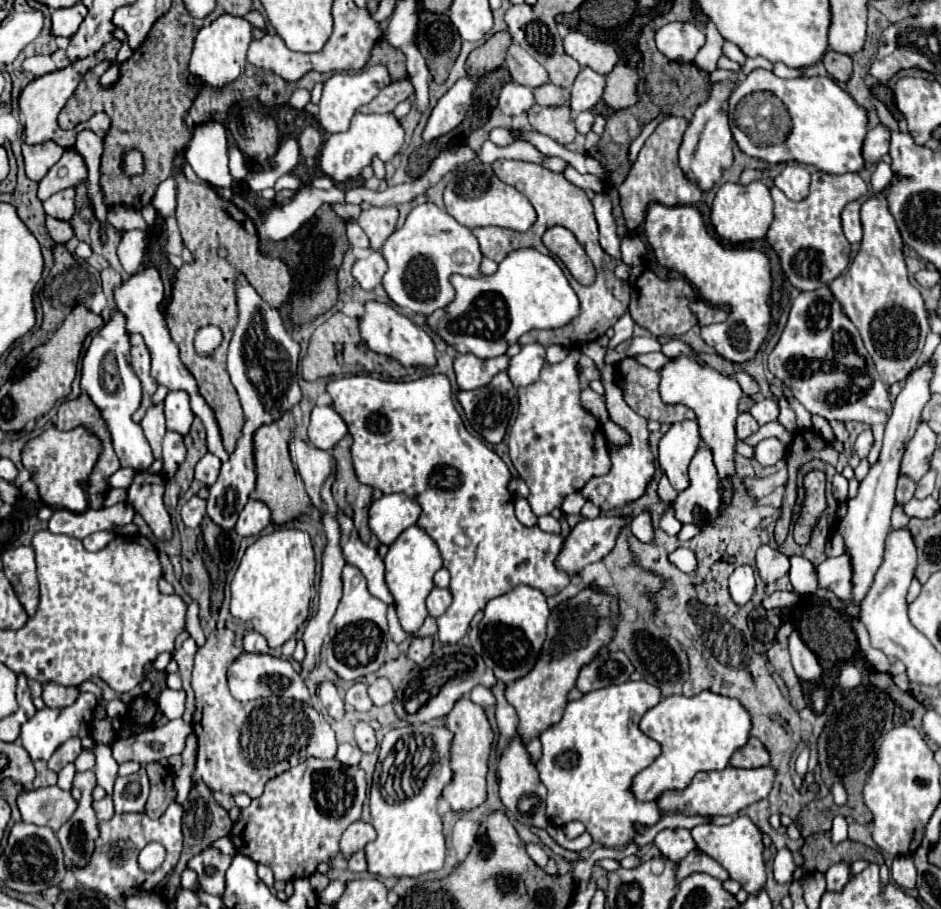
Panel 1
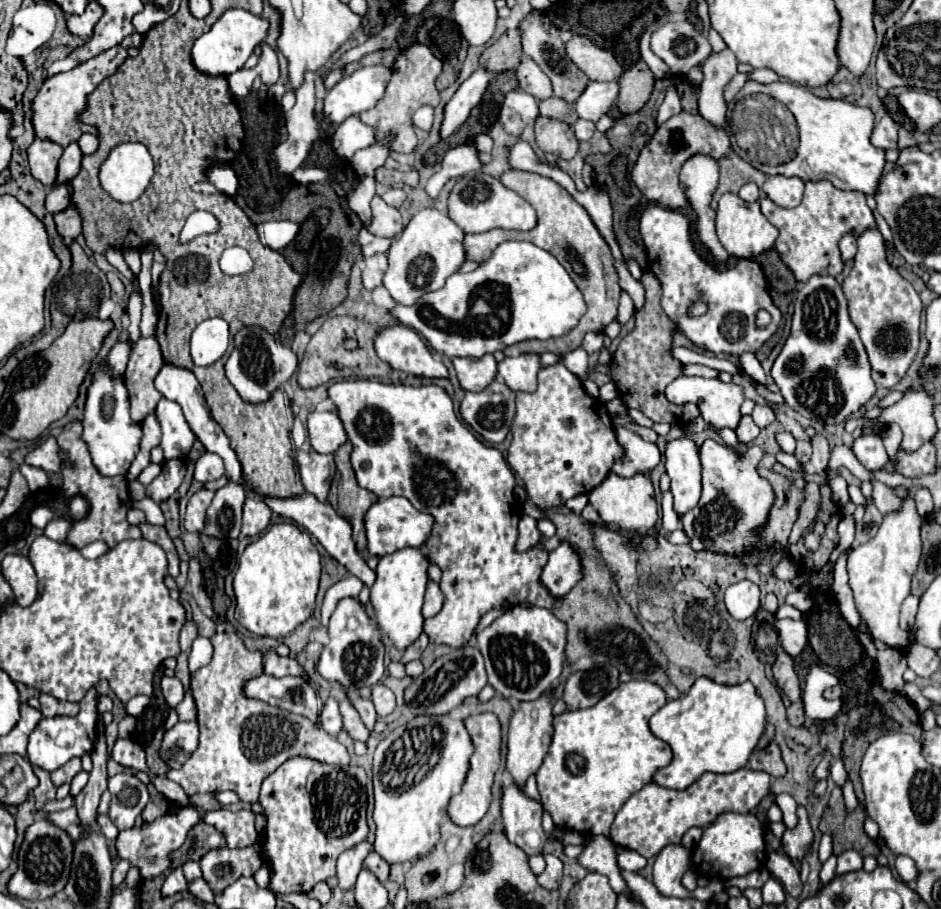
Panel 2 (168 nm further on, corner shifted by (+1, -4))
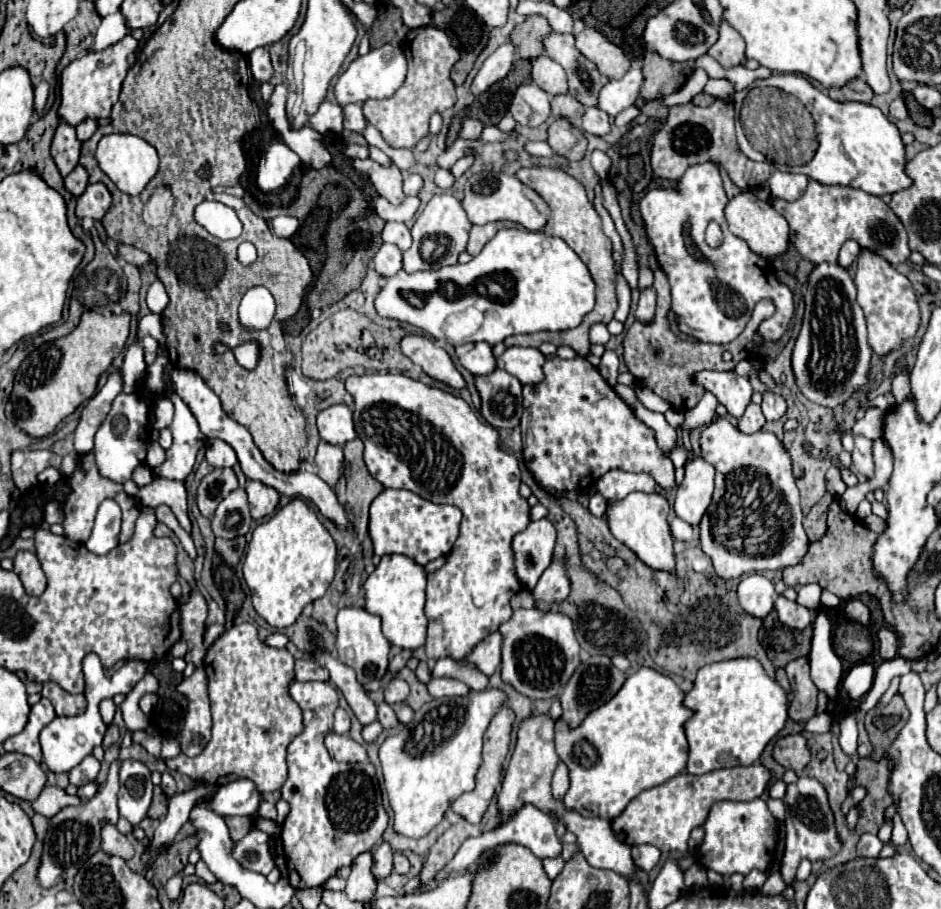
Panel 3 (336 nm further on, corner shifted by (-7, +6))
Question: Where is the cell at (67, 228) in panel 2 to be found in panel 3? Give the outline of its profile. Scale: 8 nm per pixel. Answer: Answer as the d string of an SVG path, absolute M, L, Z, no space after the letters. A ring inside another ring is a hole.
M102 182L88 184L86 192L84 192L82 196L78 196L76 216L78 216L80 220L82 220L82 218L102 220L110 206L112 206L112 196L110 196L108 188L106 188Z

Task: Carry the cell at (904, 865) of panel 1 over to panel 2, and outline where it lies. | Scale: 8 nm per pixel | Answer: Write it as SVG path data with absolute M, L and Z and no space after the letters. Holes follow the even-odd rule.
M897 855L895 857L894 866L896 866L896 872L900 874L900 878L902 878L904 882L912 882L912 880L916 880L918 870L916 870L914 860L908 856Z

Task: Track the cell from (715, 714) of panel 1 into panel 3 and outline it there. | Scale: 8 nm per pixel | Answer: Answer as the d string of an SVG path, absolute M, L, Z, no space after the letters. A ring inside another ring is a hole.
M750 656L722 660L700 668L694 688L686 694L684 706L694 710L694 716L686 722L686 736L690 744L686 770L690 774L754 764L766 744L788 720L786 690L764 672L756 658Z

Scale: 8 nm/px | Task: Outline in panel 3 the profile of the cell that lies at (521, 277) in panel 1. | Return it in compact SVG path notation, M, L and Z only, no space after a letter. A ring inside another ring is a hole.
M524 228L500 230L468 264L442 266L438 270L418 270L412 274L400 270L396 276L386 278L386 284L376 296L376 312L382 318L412 324L428 336L438 340L442 338L452 346L466 342L488 342L490 346L494 346L514 334L570 330L576 328L592 308L594 280L578 254L562 238L546 236L544 232L530 232ZM448 280L458 286L454 294L448 292Z

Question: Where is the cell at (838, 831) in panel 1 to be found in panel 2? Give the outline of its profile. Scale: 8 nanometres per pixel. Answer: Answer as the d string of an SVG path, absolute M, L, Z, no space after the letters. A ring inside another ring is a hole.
M840 758L832 764L830 776L832 776L832 780L834 780L834 784L836 784L838 788L844 788L844 784L846 784L846 770L844 770L844 764L842 764Z

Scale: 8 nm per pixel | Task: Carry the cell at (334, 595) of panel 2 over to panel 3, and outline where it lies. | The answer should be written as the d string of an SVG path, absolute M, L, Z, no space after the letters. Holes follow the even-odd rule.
M382 490L370 506L370 538L374 554L404 554L416 564L426 566L442 554L448 554L460 532L462 512L456 506L434 504L410 490Z

